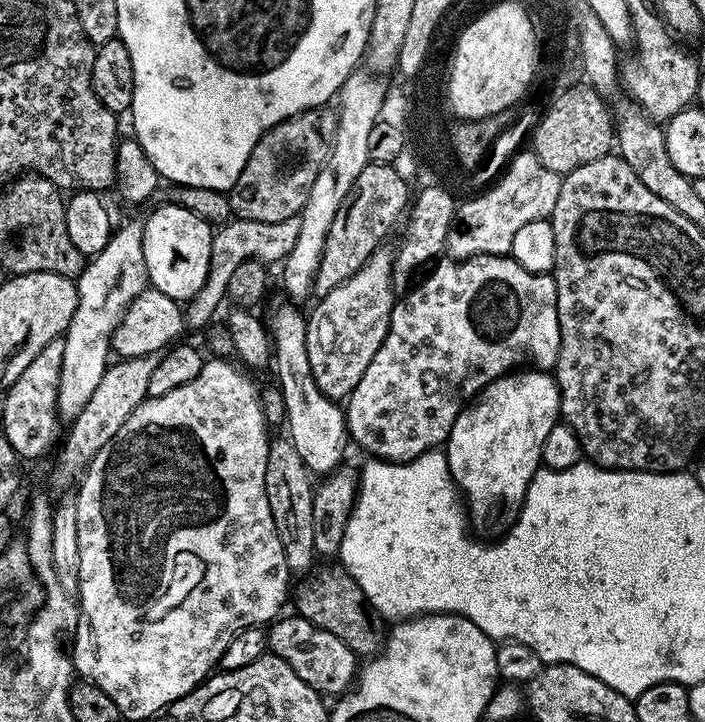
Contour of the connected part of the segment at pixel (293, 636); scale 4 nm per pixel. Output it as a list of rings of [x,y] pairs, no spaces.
[[[298,614],[291,615],[277,619],[267,629],[267,651],[285,660],[290,670],[294,670],[294,674],[298,674],[298,678],[302,678],[302,682],[306,682],[306,686],[310,686],[315,692],[334,694],[338,697],[345,695],[353,687],[358,675],[356,653],[350,650],[350,646],[346,646],[346,642],[334,638],[334,634],[314,626]]]

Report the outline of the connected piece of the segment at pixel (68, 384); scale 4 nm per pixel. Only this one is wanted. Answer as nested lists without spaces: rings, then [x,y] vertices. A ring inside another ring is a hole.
[[[124,224],[115,229],[107,246],[84,265],[84,271],[75,281],[78,294],[78,306],[70,326],[62,337],[62,370],[58,386],[57,410],[61,421],[71,422],[82,414],[86,402],[102,382],[102,374],[110,363],[112,335],[118,322],[124,317],[124,311],[138,298],[148,284],[148,271],[144,250],[144,225]]]

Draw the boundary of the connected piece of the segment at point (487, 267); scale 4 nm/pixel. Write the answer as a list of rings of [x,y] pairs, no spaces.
[[[511,255],[469,256],[459,262],[444,258],[431,272],[432,276],[425,275],[407,295],[393,303],[390,330],[378,354],[374,354],[374,362],[366,366],[362,382],[354,386],[346,401],[351,443],[365,448],[369,457],[389,460],[391,464],[405,464],[439,449],[462,409],[491,380],[521,366],[552,370],[559,358],[557,298],[551,275],[522,270]]]

